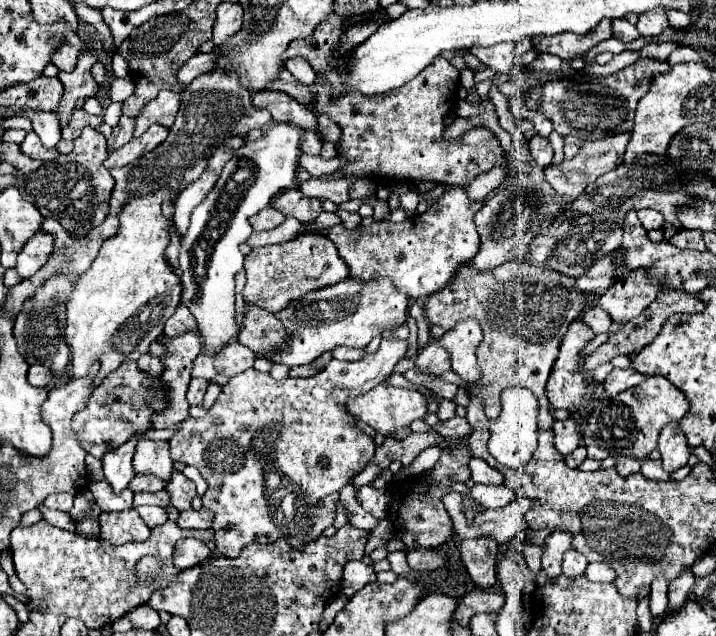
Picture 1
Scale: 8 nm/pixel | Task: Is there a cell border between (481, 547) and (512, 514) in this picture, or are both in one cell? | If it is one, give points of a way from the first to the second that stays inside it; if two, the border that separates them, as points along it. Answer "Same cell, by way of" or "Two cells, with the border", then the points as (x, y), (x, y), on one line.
Two cells, with the border (460, 542), (469, 539), (490, 537), (493, 538), (501, 547)

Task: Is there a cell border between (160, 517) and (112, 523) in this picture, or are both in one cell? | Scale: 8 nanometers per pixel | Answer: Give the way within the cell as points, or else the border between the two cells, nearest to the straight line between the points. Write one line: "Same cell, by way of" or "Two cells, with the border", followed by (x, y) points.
Two cells, with the border (136, 507), (136, 510), (138, 511), (140, 518), (142, 518), (142, 520), (144, 520), (144, 522), (151, 529)

